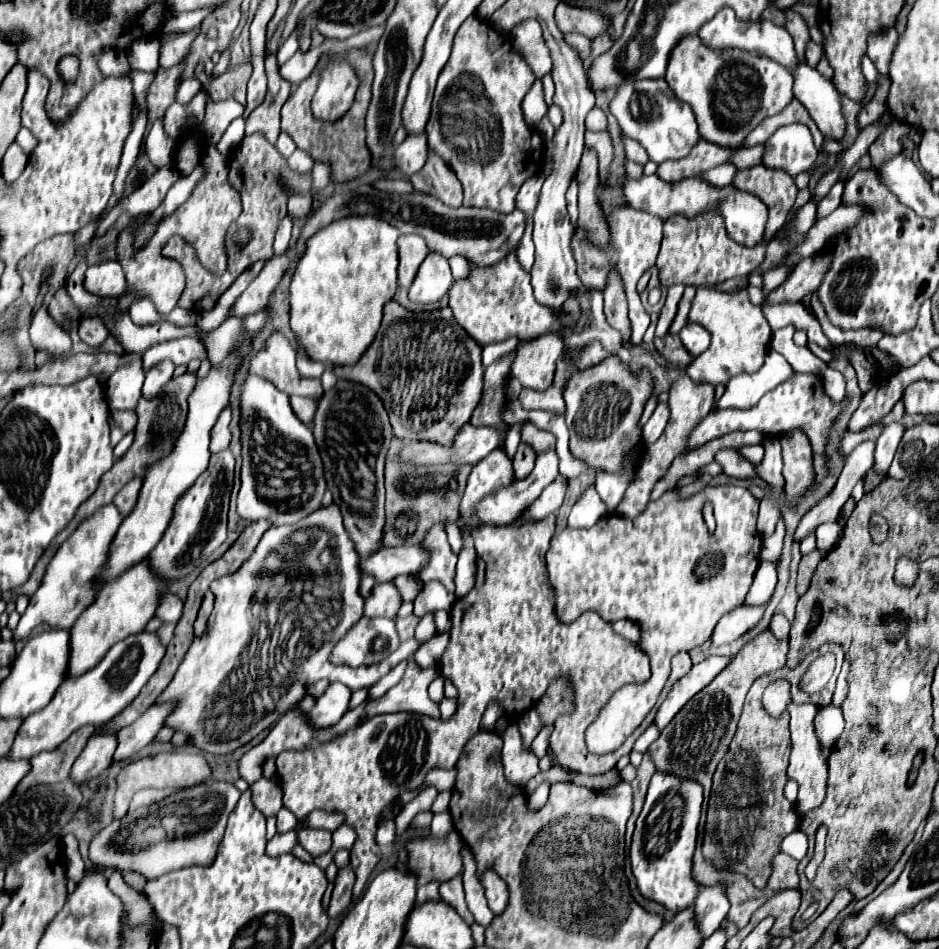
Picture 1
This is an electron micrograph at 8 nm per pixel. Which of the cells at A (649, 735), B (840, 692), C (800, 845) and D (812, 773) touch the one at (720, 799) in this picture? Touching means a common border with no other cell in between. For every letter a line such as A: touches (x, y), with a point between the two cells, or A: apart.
A: apart
B: touches (832, 693)
C: touches (785, 837)
D: touches (790, 743)

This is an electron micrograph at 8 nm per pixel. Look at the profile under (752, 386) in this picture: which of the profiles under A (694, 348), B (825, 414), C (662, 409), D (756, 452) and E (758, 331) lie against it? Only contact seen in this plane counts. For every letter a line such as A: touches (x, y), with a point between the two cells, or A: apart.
A: apart
B: touches (758, 400)
C: apart
D: apart
E: touches (750, 372)

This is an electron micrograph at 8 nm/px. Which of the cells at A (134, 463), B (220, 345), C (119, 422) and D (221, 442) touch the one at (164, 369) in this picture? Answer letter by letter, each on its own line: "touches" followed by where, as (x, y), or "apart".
A: touches (159, 391)
B: apart
C: apart
D: apart

